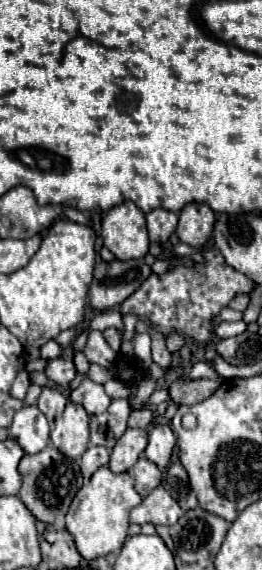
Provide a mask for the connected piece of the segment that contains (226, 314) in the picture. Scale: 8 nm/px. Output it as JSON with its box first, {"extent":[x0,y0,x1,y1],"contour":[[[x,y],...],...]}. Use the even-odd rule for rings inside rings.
{"extent":[214,307,243,325],"contour":[[[229,307],[223,308],[219,314],[214,318],[214,324],[219,325],[223,321],[237,321],[241,320],[243,313],[240,311],[232,310]]]}

